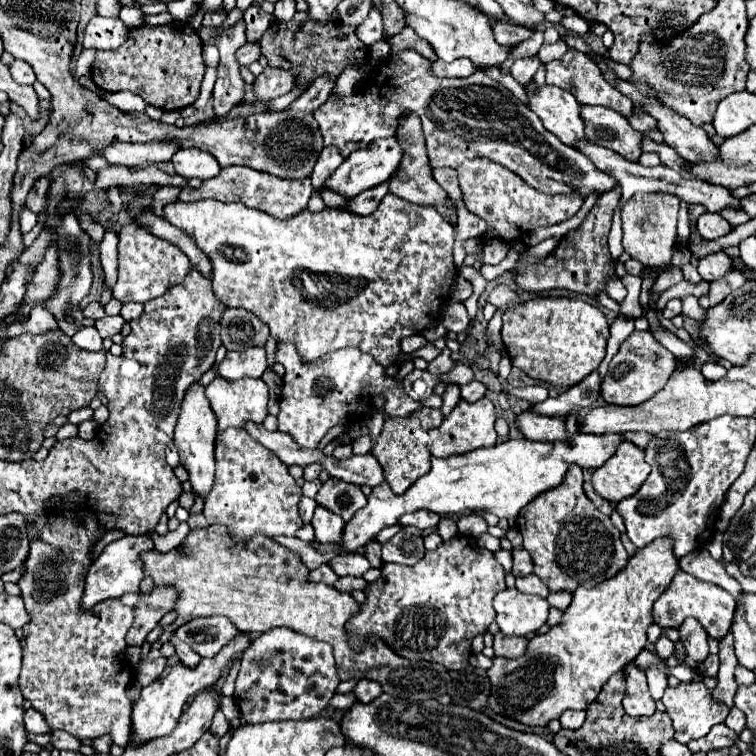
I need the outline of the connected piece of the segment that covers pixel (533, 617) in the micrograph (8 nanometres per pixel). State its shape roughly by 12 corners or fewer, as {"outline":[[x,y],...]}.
{"outline":[[517,589],[493,607],[505,635],[529,635],[549,615],[547,599]]}

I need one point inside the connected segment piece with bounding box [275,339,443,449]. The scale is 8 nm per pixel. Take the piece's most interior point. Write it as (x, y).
(316, 396)

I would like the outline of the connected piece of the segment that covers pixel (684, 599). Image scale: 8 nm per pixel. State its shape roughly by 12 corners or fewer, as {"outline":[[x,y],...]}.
{"outline":[[685,571],[653,605],[661,629],[695,617],[721,641],[735,599]]}

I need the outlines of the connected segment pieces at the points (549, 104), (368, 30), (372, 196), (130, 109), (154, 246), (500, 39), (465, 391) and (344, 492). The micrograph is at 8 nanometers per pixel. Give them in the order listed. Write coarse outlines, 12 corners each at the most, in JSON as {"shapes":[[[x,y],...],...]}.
{"shapes":[[[549,85],[525,89],[529,109],[561,143],[587,141],[579,105]],[[369,11],[367,19],[355,27],[357,39],[365,45],[383,39],[379,11]],[[385,183],[349,199],[343,211],[371,215],[387,195]],[[131,91],[101,93],[123,113],[143,113],[147,103]],[[137,223],[117,231],[113,299],[145,303],[191,271],[181,249]],[[497,23],[495,41],[517,45],[533,35],[531,29]],[[481,381],[461,385],[461,399],[475,403],[485,397],[487,387]],[[331,477],[317,505],[349,521],[365,507],[361,487]]]}

